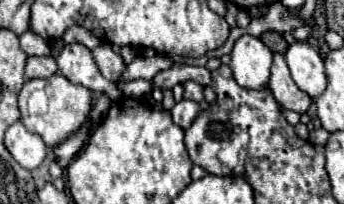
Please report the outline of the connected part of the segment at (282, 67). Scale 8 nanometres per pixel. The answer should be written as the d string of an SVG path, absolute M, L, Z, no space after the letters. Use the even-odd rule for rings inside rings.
M281 53L273 55L273 67L271 67L271 79L269 79L269 89L273 93L273 97L279 101L279 105L283 105L285 109L291 109L295 113L307 113L309 105L311 105L311 97L307 93L303 93L295 81L291 79L287 61Z

